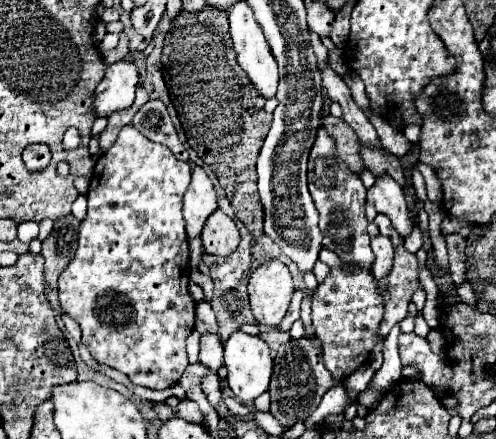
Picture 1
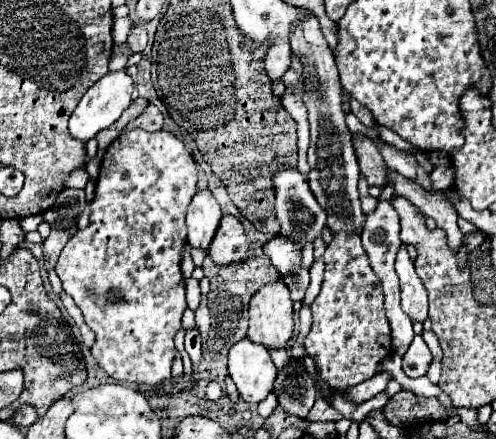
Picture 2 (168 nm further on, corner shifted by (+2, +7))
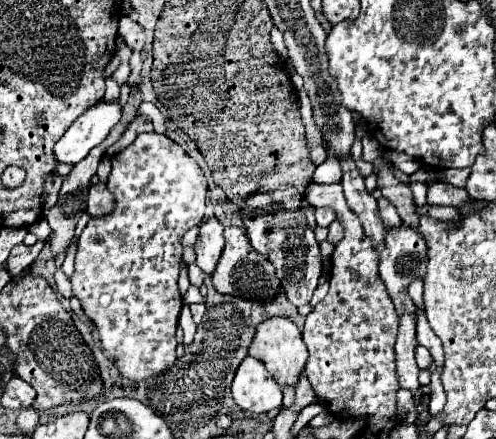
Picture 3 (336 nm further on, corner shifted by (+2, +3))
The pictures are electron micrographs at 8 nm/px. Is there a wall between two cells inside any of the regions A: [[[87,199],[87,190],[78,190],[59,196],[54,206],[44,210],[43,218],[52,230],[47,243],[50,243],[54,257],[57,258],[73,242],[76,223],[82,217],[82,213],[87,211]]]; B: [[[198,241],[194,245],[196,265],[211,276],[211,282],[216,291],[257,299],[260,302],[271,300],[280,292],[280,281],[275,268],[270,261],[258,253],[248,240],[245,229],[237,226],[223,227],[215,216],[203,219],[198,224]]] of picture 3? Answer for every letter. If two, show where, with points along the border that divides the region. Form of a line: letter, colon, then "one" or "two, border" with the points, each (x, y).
A: one
B: two, border (224, 227), (222, 229), (224, 237), (223, 248), (211, 275)

